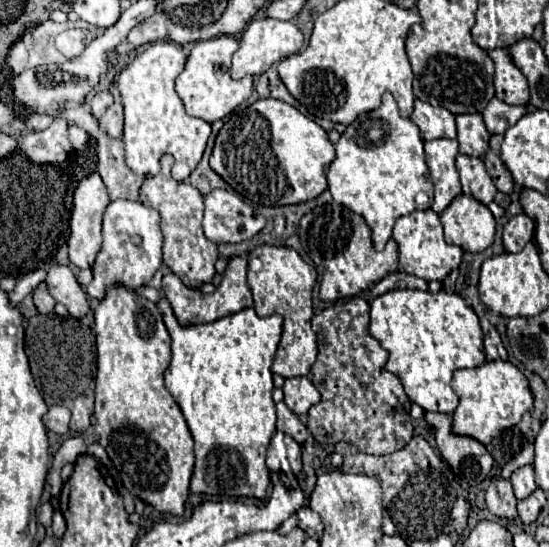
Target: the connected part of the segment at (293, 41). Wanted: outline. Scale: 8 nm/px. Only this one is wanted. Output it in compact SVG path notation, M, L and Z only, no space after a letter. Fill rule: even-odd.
M268 17L254 19L250 21L250 25L246 27L240 39L240 49L232 57L232 77L242 79L244 75L260 75L272 63L278 63L288 55L300 51L302 45L304 45L304 35L292 21L280 21L280 19L268 19Z

